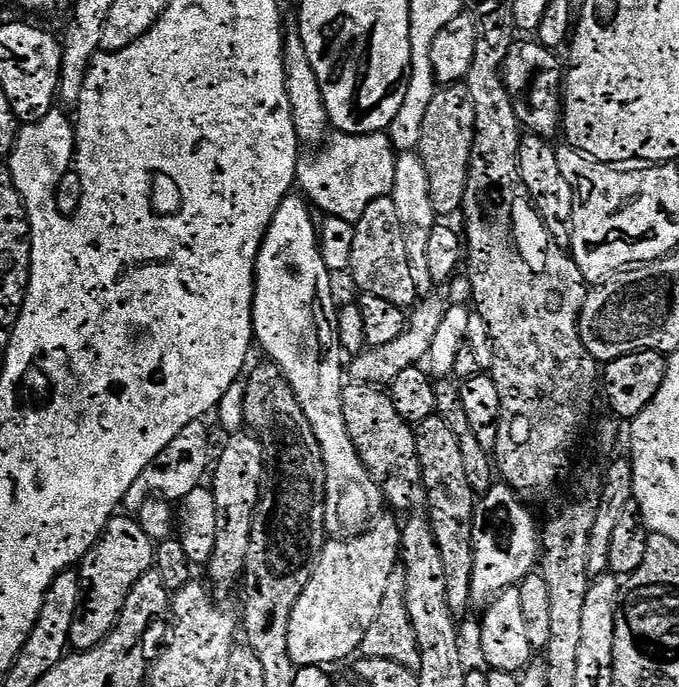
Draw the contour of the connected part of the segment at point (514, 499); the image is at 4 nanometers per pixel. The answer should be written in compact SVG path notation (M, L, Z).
M497 482L492 489L483 497L479 497L476 510L472 514L473 518L473 578L472 578L472 600L487 601L495 597L504 589L519 585L528 574L537 567L542 556L541 549L541 529L536 528L536 520L532 517L532 512L524 504L517 493L513 492L507 484Z

